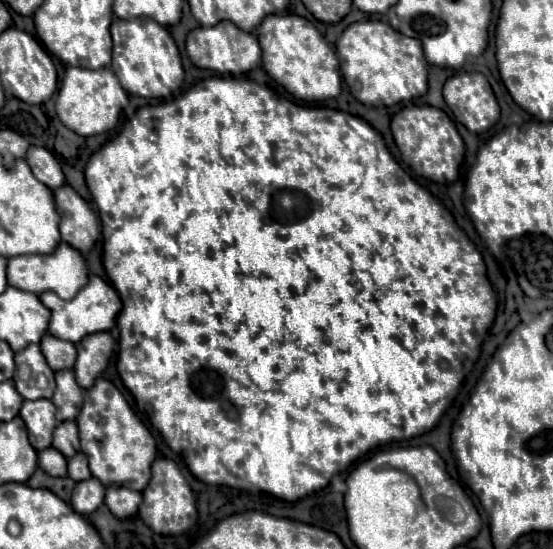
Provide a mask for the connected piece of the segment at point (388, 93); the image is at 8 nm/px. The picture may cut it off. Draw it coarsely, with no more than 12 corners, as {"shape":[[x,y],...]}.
{"shape":[[379,20],[335,44],[349,92],[393,106],[427,92],[419,40]]}

